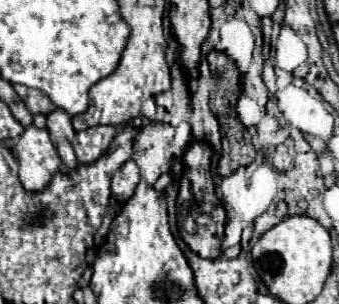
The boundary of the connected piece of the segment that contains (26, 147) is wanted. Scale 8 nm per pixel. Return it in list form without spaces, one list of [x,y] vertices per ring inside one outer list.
[[[36,125],[26,127],[20,135],[16,157],[20,163],[20,181],[28,191],[44,189],[62,163],[48,137],[48,131]]]

